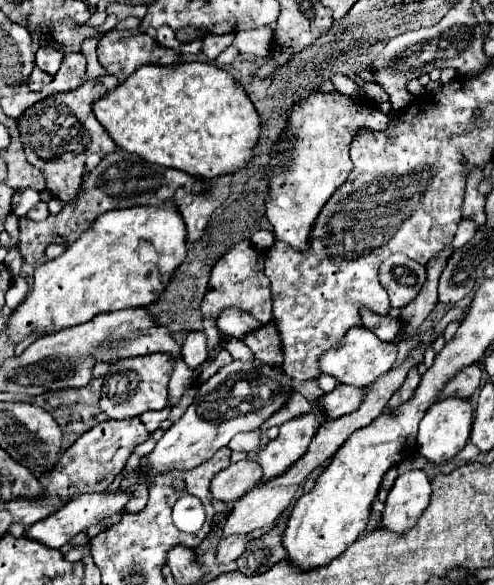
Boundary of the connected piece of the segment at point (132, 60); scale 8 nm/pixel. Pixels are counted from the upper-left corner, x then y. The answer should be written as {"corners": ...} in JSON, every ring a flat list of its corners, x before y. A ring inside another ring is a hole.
{"corners":[[128,17,124,21,120,21,112,31,108,31,106,37,98,43,98,59,100,59,100,65,110,75,128,77,130,73,134,73,138,67,142,67,146,63,156,63,156,65,178,63,178,51,162,47,156,39,152,39,140,31,140,19]]}

